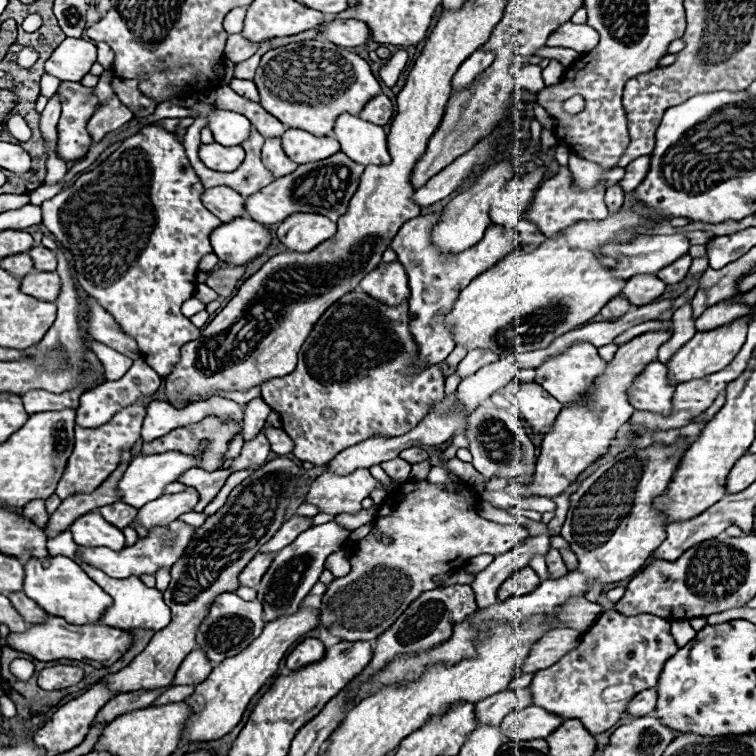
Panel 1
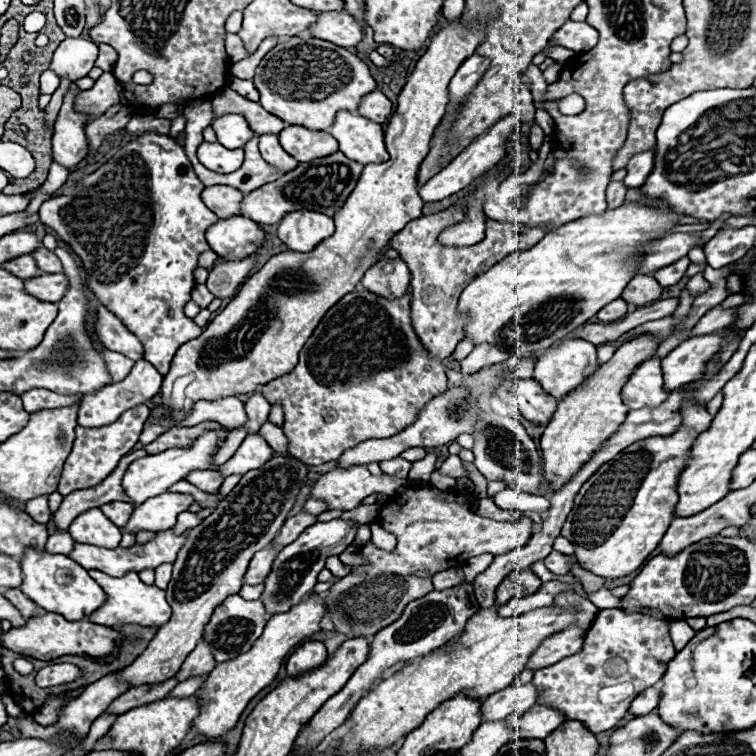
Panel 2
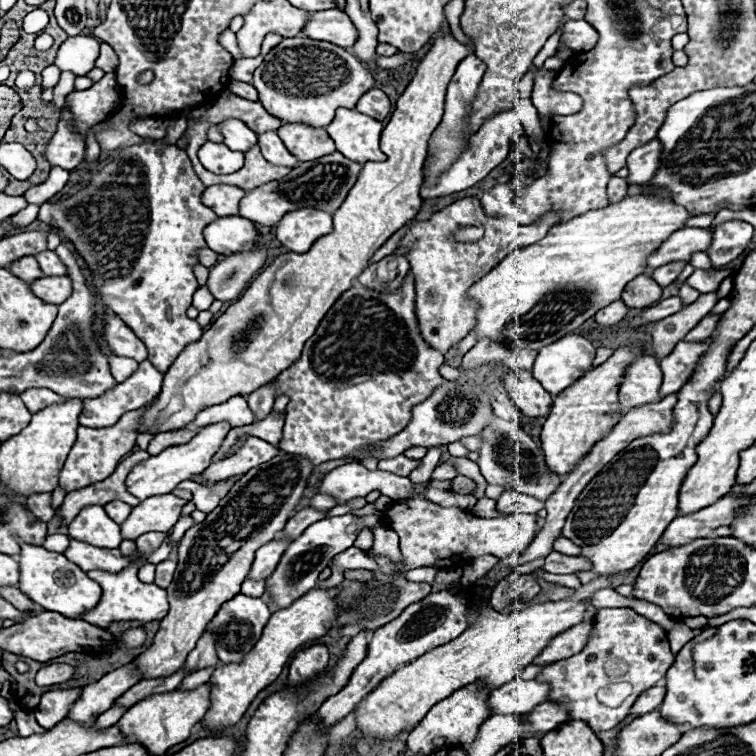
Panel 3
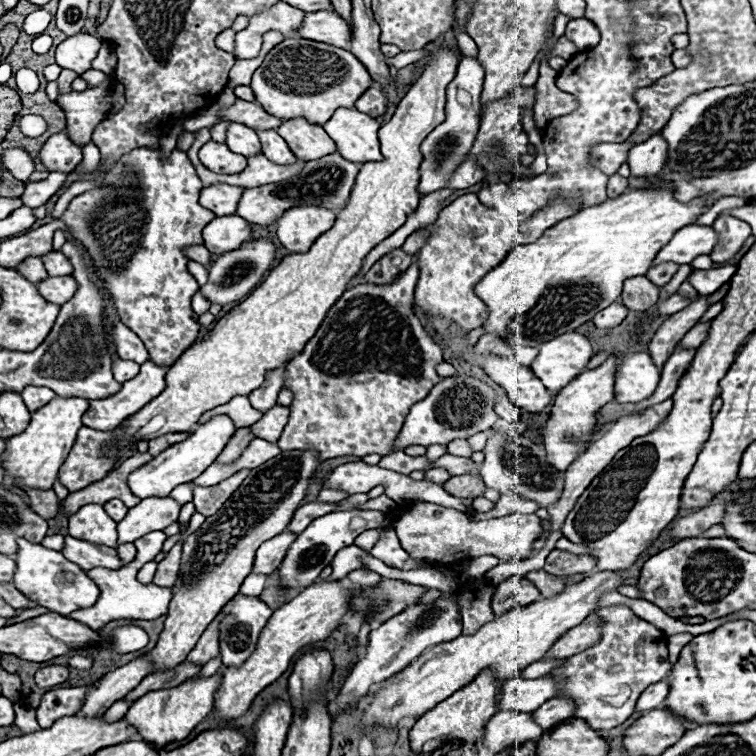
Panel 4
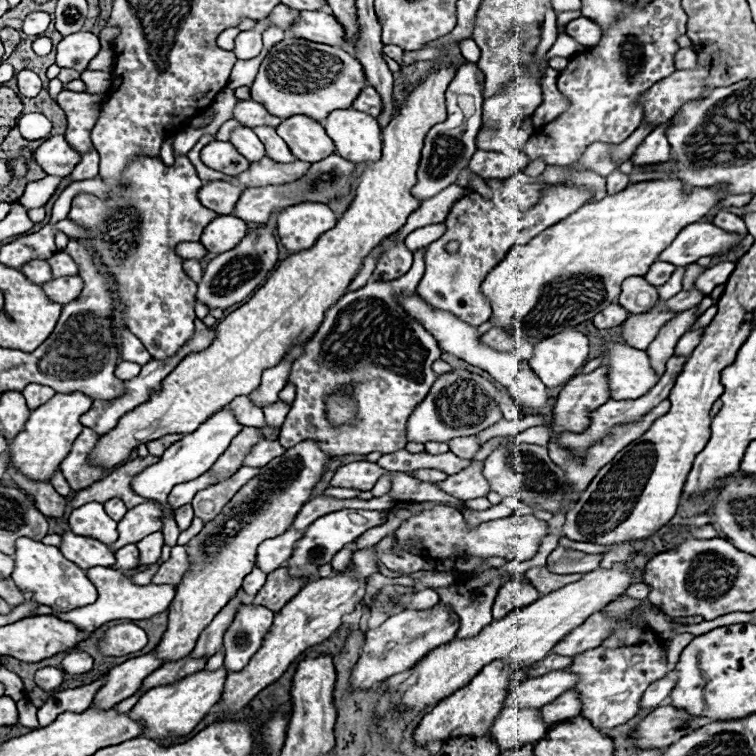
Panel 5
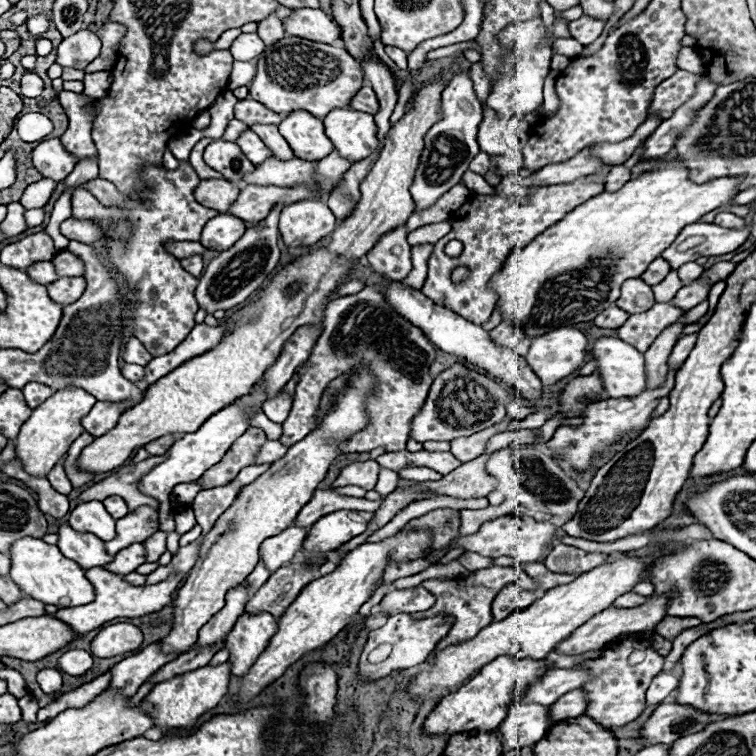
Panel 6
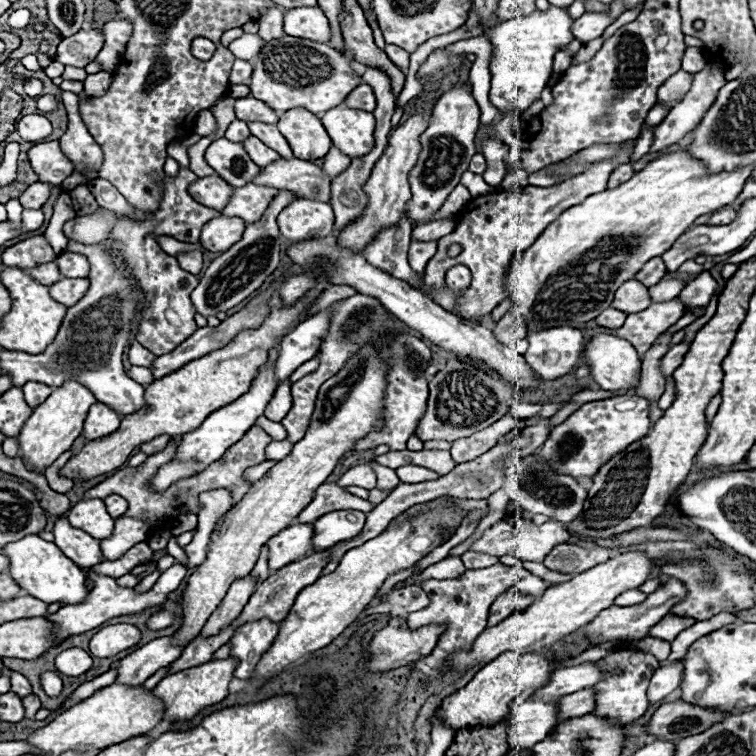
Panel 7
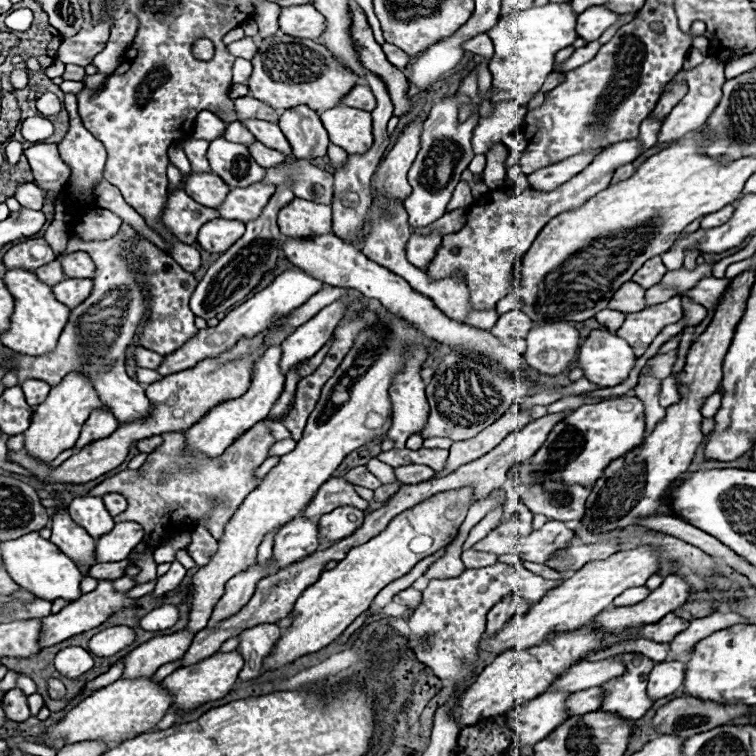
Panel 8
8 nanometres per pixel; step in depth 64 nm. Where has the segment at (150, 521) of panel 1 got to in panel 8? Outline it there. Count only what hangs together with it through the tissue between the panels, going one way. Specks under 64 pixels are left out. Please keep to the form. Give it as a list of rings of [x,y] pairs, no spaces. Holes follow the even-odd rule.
[[[118,522],[112,532],[96,542],[96,562],[120,562],[128,558],[136,544],[144,540],[144,530],[136,522]]]

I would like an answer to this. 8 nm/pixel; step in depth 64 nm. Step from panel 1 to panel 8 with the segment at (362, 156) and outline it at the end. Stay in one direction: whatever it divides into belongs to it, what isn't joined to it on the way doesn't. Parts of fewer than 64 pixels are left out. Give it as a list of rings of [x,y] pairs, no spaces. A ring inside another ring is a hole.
[[[336,106],[320,114],[330,142],[344,148],[348,154],[366,152],[372,146],[372,116],[370,112],[350,106]]]

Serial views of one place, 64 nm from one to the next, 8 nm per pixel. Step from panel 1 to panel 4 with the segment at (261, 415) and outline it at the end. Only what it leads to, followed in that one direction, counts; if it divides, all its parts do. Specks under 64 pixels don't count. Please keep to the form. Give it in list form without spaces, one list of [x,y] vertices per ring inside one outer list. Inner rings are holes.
[[[276,368],[272,372],[266,374],[266,380],[260,388],[256,388],[254,392],[250,392],[250,404],[260,410],[260,412],[268,412],[272,406],[276,406],[276,396],[282,390],[282,374],[284,368]]]

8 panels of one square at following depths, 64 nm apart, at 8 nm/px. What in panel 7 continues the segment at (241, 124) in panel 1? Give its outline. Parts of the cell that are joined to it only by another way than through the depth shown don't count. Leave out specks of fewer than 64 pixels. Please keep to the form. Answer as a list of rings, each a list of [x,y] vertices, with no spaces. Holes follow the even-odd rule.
[[[248,136],[248,138],[244,140],[244,148],[246,148],[246,152],[252,156],[252,160],[254,160],[256,164],[260,164],[260,168],[264,168],[264,166],[270,164],[272,160],[278,160],[278,158],[280,158],[272,148],[268,148],[266,144],[262,144],[256,136]]]

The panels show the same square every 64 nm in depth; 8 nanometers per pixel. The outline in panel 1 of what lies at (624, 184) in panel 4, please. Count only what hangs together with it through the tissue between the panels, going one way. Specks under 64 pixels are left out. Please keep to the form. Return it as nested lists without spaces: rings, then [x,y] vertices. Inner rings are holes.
[[[618,184],[606,190],[606,206],[608,206],[608,212],[618,212],[622,208],[622,202],[624,202],[624,192],[622,192],[622,188]]]

